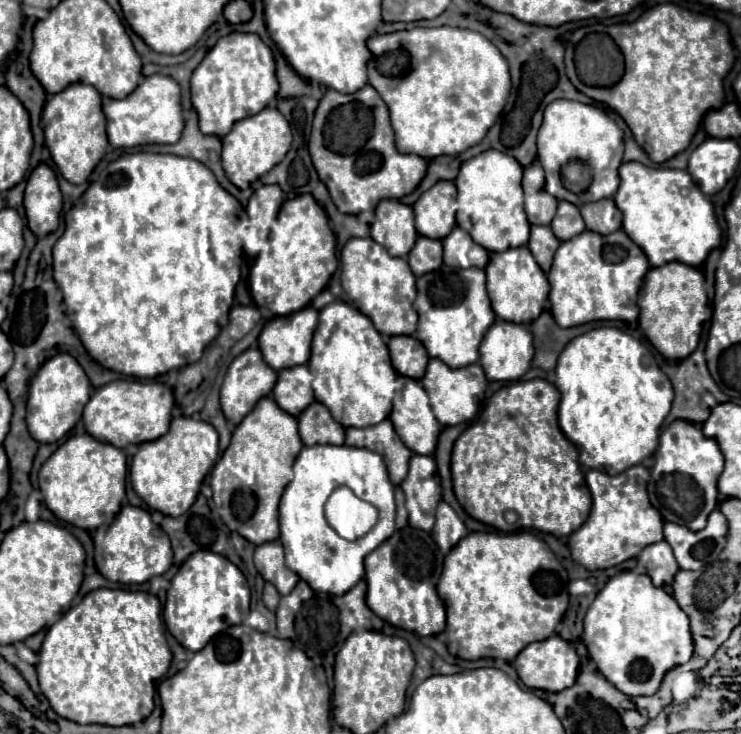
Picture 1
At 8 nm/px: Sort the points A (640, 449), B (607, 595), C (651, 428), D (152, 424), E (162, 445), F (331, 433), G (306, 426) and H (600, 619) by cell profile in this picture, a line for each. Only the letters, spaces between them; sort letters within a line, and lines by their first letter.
A C
B H
D
E
F G

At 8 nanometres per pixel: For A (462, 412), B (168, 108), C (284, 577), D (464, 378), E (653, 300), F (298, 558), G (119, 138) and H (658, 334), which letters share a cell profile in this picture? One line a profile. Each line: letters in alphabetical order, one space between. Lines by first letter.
A D
B G
C
E H
F

